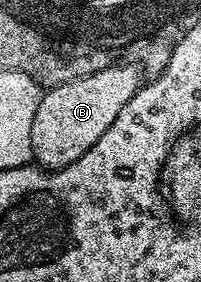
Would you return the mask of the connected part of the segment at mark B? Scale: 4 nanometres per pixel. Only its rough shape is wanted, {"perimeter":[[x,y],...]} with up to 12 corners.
{"perimeter":[[120,67],[42,96],[37,166],[84,157],[142,84]]}

